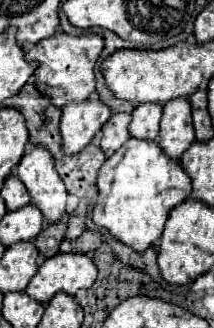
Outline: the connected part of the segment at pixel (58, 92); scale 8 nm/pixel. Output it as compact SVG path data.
M58 31L54 37L42 39L42 43L32 45L26 53L26 59L40 63L34 73L38 91L48 95L56 107L64 107L70 101L88 99L96 91L94 65L102 49L104 49L104 37L98 33L66 35L64 31Z

